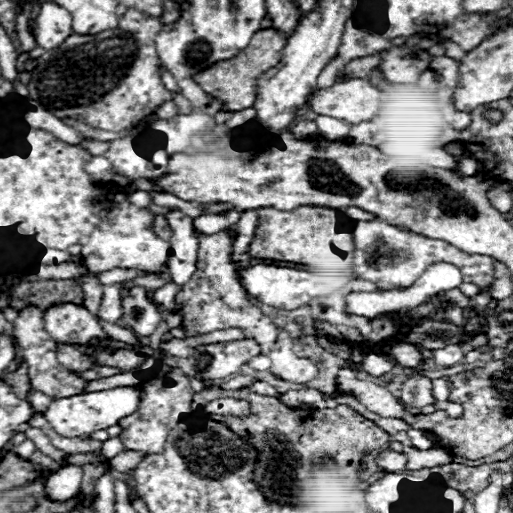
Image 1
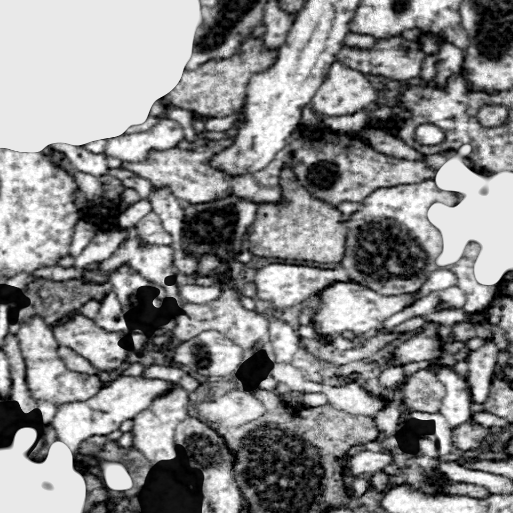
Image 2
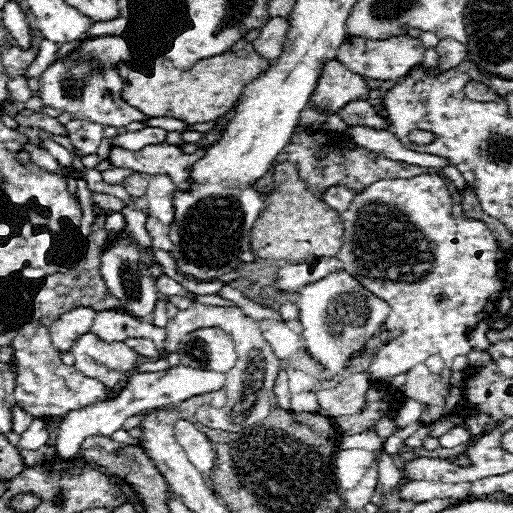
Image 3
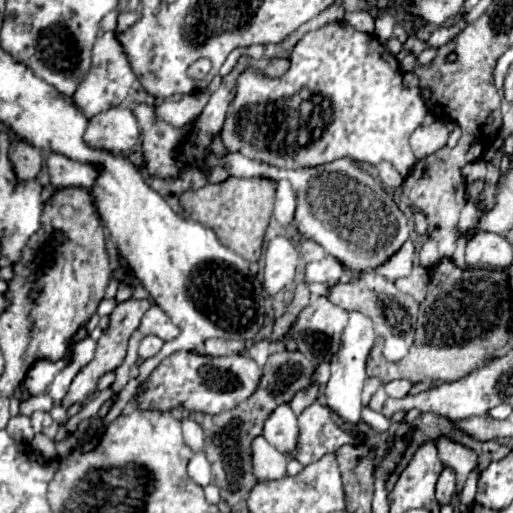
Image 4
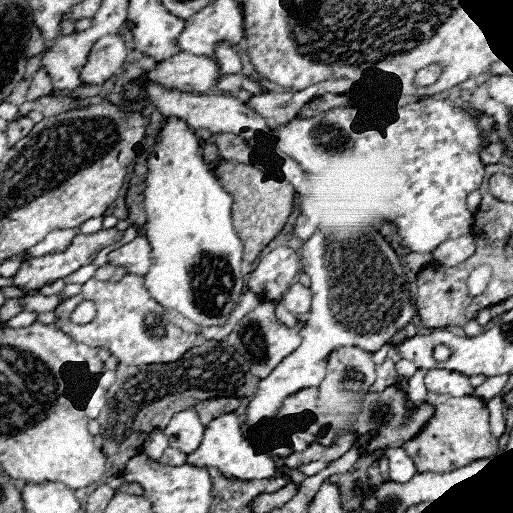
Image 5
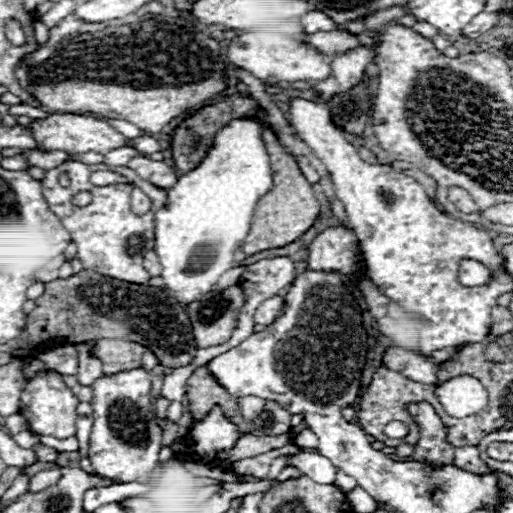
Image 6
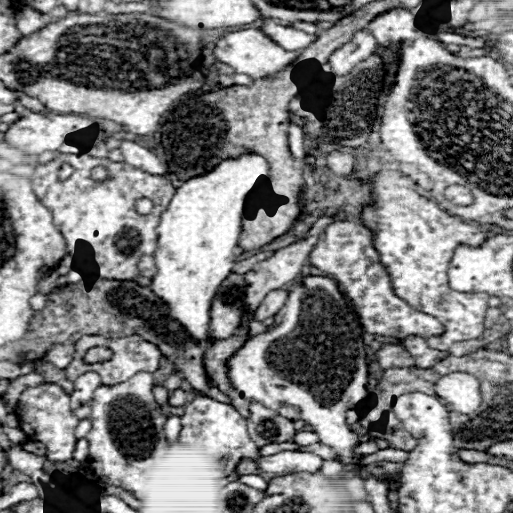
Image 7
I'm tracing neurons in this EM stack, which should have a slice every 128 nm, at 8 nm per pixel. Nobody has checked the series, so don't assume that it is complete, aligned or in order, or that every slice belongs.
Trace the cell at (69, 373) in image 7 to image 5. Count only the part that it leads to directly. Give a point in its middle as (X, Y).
(209, 411)

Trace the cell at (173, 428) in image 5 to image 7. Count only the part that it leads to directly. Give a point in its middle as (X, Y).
(81, 400)

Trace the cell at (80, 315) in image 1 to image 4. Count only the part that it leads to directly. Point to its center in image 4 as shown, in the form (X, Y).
(319, 435)

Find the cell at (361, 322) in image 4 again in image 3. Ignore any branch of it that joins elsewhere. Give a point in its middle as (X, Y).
(144, 391)

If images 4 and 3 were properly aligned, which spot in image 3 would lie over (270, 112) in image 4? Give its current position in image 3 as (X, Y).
(397, 220)

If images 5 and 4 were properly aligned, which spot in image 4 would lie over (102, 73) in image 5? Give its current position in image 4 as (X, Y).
(27, 186)

